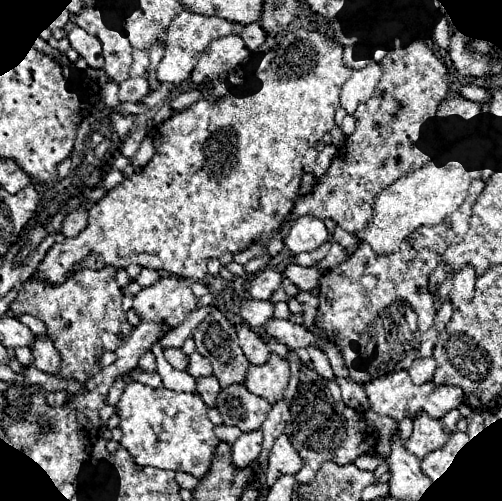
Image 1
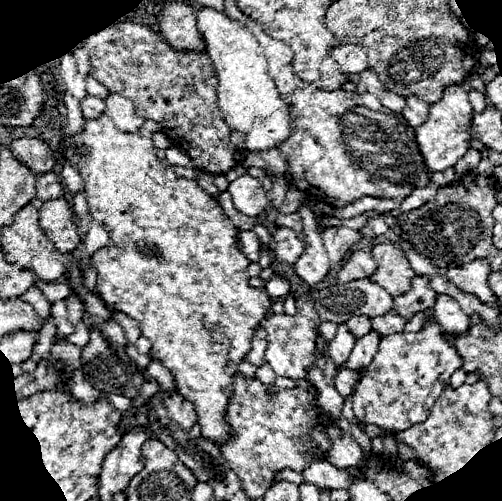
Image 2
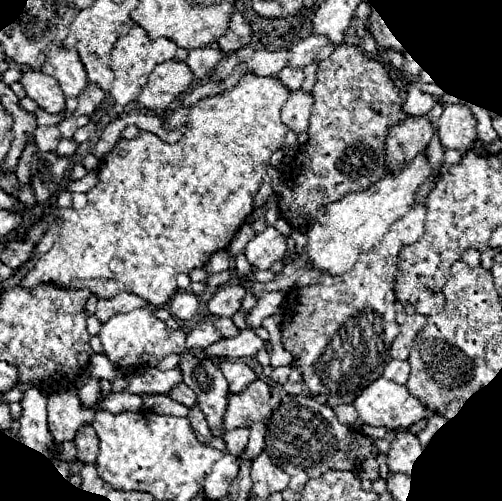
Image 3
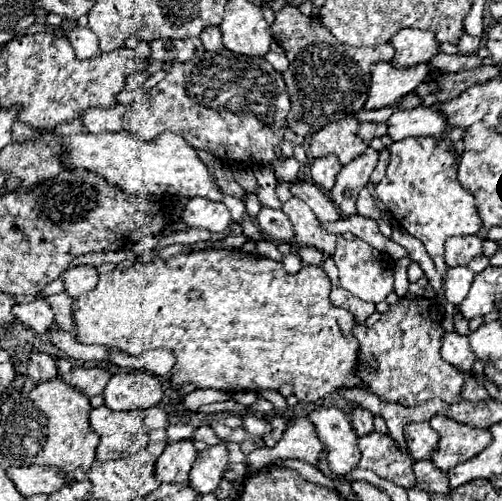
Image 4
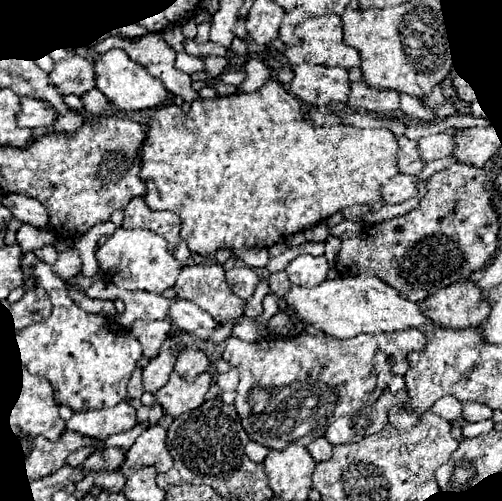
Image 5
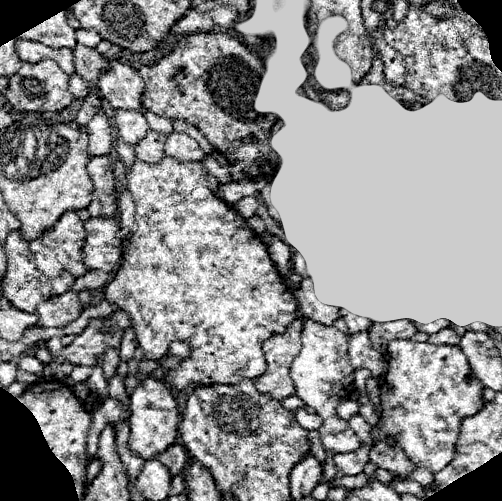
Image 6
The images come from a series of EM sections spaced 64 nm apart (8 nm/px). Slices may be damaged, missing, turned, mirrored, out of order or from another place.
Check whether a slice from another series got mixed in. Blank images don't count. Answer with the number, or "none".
none

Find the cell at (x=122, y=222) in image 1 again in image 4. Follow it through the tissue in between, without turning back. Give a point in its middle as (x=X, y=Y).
(x=251, y=326)

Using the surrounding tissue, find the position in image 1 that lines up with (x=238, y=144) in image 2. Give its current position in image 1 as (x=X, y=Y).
(x=354, y=215)

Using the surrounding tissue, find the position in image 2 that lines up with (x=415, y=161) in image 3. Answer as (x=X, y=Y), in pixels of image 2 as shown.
(x=214, y=32)

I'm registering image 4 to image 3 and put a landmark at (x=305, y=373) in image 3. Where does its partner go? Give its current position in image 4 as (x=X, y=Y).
(x=274, y=118)

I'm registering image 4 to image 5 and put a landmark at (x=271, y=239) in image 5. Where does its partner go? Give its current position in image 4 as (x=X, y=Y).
(x=234, y=254)

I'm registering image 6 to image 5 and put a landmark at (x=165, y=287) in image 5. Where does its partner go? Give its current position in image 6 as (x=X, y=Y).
(x=336, y=335)

